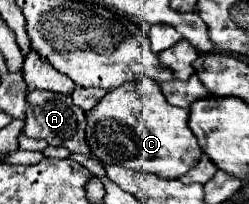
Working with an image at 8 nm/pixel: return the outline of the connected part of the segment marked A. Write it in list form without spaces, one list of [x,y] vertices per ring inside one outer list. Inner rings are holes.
[[[33,90],[27,94],[27,102],[29,102],[29,108],[25,112],[23,134],[27,134],[29,138],[41,138],[49,146],[65,146],[69,152],[81,152],[87,156],[91,154],[85,142],[85,134],[83,134],[85,124],[87,124],[85,112],[77,108],[69,96],[47,92],[47,90]]]

